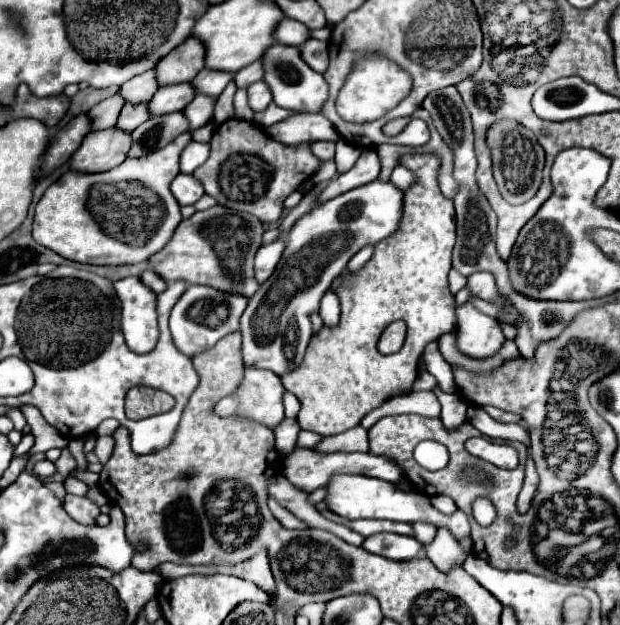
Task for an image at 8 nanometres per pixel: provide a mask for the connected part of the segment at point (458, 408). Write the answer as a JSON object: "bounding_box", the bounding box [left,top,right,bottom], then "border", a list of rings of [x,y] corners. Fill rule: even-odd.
{"bounding_box":[434,388,468,430],"border":[[[434,388],[440,404],[442,404],[442,416],[440,420],[448,430],[460,428],[460,424],[466,422],[466,408],[468,404],[458,396],[458,394],[444,394],[438,388]]]}

